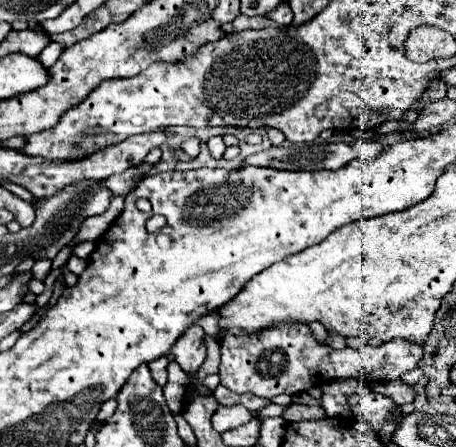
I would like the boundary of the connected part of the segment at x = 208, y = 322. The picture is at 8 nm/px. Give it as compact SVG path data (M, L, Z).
M215 310L215 312L207 314L207 316L203 316L203 320L199 320L197 324L201 324L203 330L205 330L207 334L211 334L211 336L219 336L219 334L223 332L221 326L219 326L219 322L221 322L221 314L219 314L219 310Z

